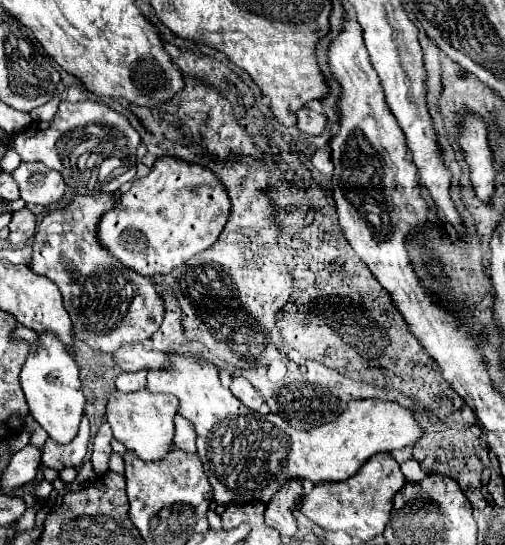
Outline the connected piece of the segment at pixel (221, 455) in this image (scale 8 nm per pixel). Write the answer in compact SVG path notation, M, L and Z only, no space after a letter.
M171 354L171 358L173 358L173 368L171 368L171 370L147 372L147 390L149 390L149 392L167 392L167 394L173 394L173 396L179 398L179 402L181 402L181 416L187 418L187 420L193 424L195 432L197 432L197 452L199 452L199 458L201 458L201 462L203 462L203 470L205 470L205 474L207 474L207 478L209 478L209 484L213 486L213 500L215 500L219 506L227 506L227 504L237 504L237 506L241 506L241 504L249 504L249 502L255 502L255 500L267 504L269 498L273 498L273 494L277 494L277 490L281 490L281 484L287 482L287 480L293 480L293 478L311 480L313 484L345 480L345 478L353 476L373 454L377 454L377 452L391 454L393 450L399 450L399 448L403 448L403 446L411 446L411 444L415 444L415 442L421 438L421 428L417 426L413 414L411 414L407 408L403 408L403 406L395 404L395 402L381 402L381 400L353 400L353 402L347 404L345 412L343 412L335 422L323 424L323 426L313 428L313 430L295 430L295 428L291 428L283 418L279 418L277 414L265 414L265 416L263 416L263 414L259 414L259 412L253 412L253 410L245 408L237 398L233 398L231 390L223 388L221 380L219 380L219 372L217 372L215 366L211 366L211 364L207 364L207 362L195 362L193 358L187 358L187 356L175 356L175 354Z

